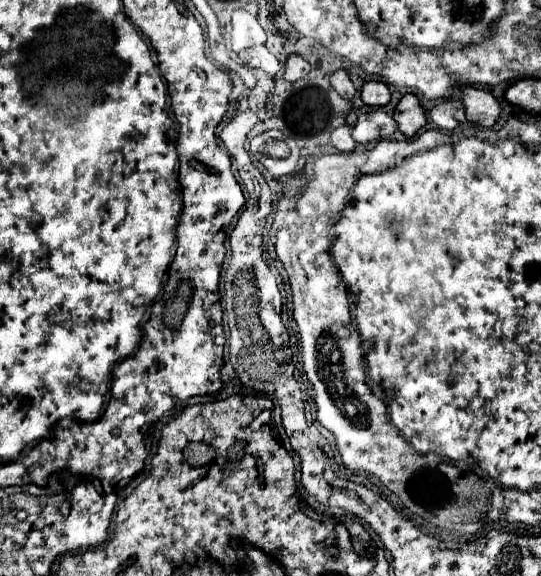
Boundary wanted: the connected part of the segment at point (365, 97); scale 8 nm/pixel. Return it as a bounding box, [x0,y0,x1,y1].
[362,81,390,107]

